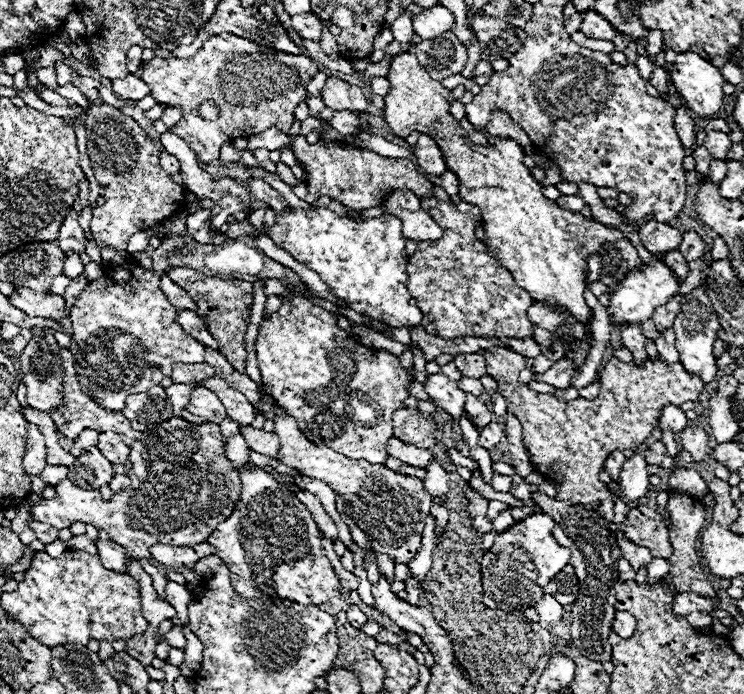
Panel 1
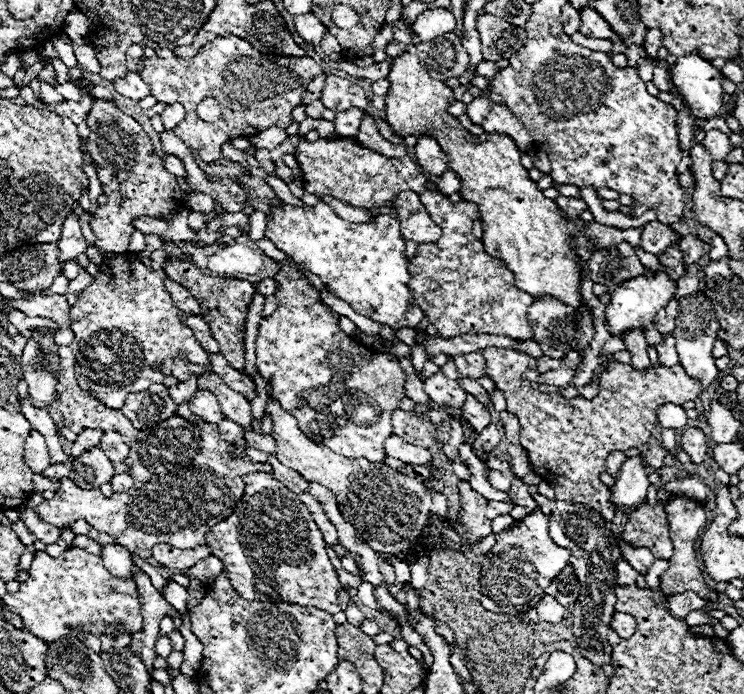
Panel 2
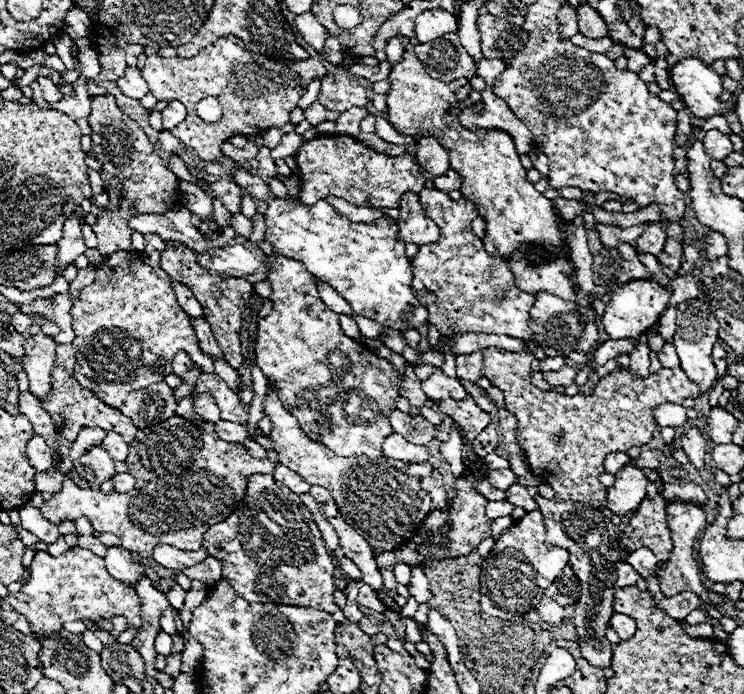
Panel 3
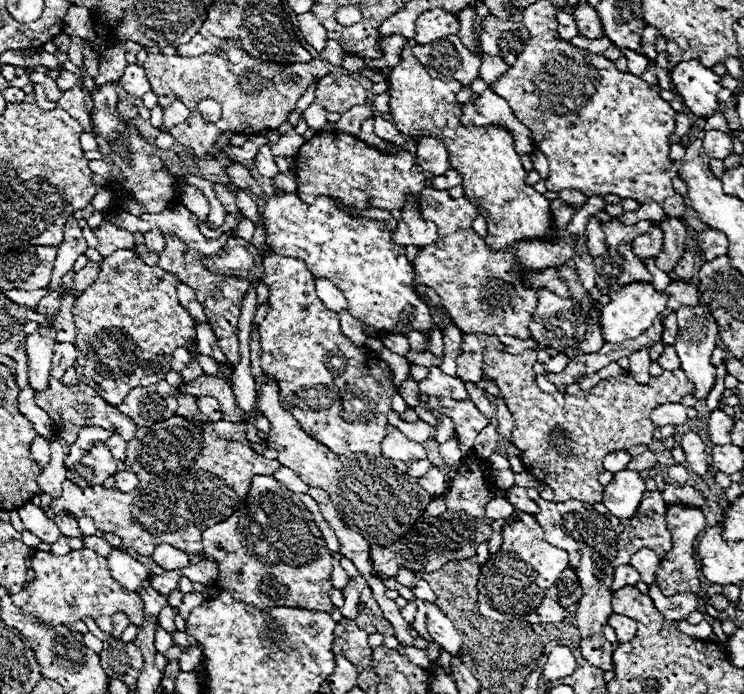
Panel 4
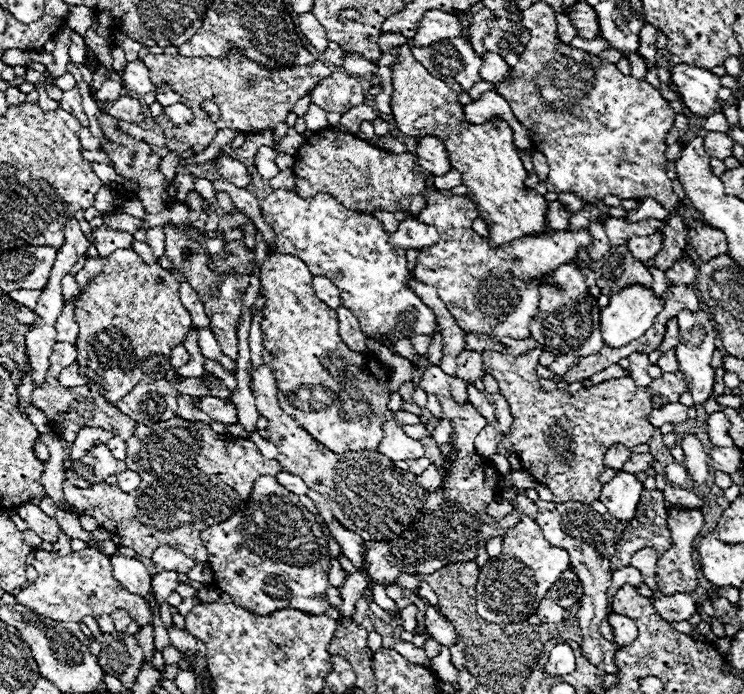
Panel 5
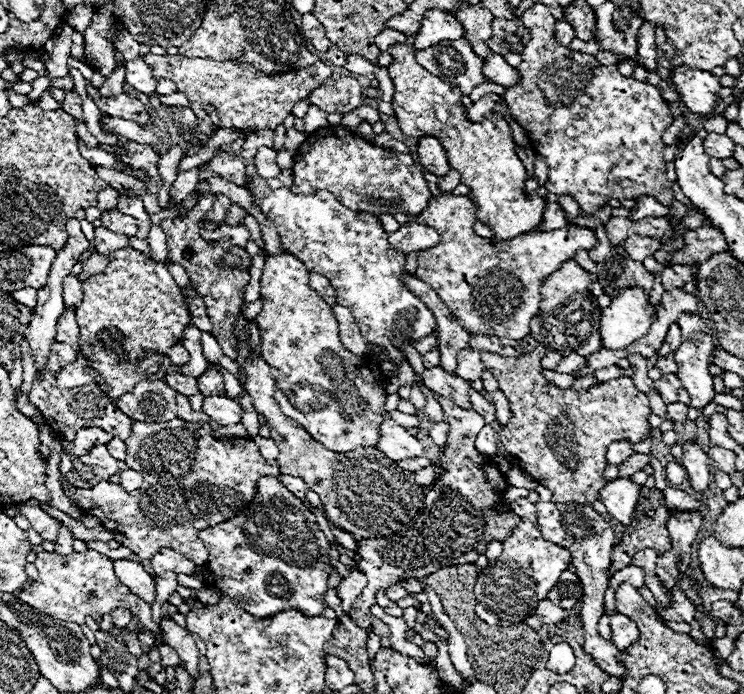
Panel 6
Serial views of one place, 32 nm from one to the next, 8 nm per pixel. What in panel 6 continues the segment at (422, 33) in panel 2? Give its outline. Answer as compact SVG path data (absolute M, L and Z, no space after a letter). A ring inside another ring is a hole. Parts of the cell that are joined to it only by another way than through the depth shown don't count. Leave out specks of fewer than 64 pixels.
M432 8L424 14L422 26L420 26L416 40L414 40L414 48L426 50L430 46L440 44L442 40L458 40L458 38L462 38L460 22L452 14Z

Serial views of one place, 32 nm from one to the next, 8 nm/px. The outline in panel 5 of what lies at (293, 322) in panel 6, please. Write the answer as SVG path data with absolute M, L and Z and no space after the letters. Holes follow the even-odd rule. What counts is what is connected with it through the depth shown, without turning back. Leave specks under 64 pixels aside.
M270 254L262 266L260 284L264 292L264 310L260 318L262 334L264 334L264 356L262 362L270 366L276 382L278 382L278 402L280 408L298 420L298 424L314 436L320 444L330 448L336 454L352 452L352 450L378 450L382 440L382 424L386 422L386 402L390 396L388 390L388 374L376 358L368 354L352 352L338 334L338 318L332 308L328 308L310 286L312 274L308 266L296 256Z

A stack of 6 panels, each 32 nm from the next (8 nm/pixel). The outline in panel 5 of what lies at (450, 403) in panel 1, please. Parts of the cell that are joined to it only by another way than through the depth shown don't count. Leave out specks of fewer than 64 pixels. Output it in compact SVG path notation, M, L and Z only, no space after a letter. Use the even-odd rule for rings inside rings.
M430 366L424 370L424 376L418 384L424 392L438 392L438 396L452 398L458 404L468 402L468 382L458 376L446 374L440 366Z

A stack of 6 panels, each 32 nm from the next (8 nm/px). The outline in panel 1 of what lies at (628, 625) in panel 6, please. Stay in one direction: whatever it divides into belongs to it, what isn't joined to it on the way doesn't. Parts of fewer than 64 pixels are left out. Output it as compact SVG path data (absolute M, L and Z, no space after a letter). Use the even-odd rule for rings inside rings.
M616 612L614 620L612 620L612 630L620 636L620 638L630 638L636 630L636 620L634 616L630 616L628 612Z

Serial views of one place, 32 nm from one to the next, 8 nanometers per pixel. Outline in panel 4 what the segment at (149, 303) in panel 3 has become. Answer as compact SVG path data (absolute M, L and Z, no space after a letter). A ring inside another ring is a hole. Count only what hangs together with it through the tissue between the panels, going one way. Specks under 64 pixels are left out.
M118 250L104 258L98 278L76 298L72 314L78 328L74 342L78 360L82 360L82 364L92 370L92 376L98 384L98 394L108 404L118 406L122 398L136 386L164 380L164 376L172 370L172 352L180 346L188 346L188 342L196 334L190 314L178 302L176 286L178 280L170 272L162 270L160 266L144 264L134 250ZM198 356L200 358L200 366L202 366L202 370L204 370L204 374L212 374L212 376L218 376L218 378L222 378L222 372L220 372L220 368L218 368L218 362L216 360L212 360L212 358L208 358L208 356Z

